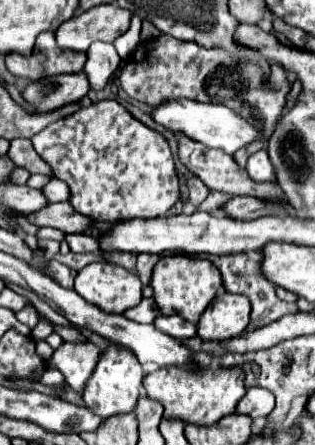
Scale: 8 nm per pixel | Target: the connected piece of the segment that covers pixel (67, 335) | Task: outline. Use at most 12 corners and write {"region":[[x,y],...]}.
{"region":[[54,326],[62,340],[84,340],[84,336],[72,326]]}

